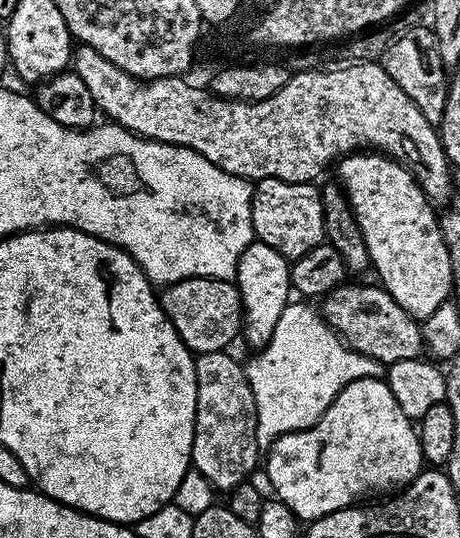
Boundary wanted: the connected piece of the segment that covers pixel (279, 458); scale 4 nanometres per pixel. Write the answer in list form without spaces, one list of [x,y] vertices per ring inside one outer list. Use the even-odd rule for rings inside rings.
[[[381,377],[351,381],[341,390],[339,397],[335,397],[333,404],[315,425],[302,431],[280,435],[275,442],[268,444],[267,451],[269,456],[266,459],[264,456],[263,471],[265,467],[265,475],[273,486],[272,494],[281,499],[287,509],[294,511],[301,521],[327,517],[339,509],[360,504],[370,497],[381,497],[404,489],[423,470],[421,446],[417,440],[414,420],[408,419],[403,409],[399,409],[399,401],[395,401],[389,384]]]

